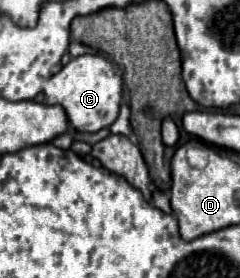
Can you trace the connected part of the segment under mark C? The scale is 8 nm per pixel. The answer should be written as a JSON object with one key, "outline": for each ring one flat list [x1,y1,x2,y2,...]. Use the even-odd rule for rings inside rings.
{"outline":[[80,55,74,57,68,65,62,67,56,75,52,75,44,83,44,95,48,105,62,105,68,121,76,131,96,133,104,127,110,127,120,111,122,99,122,83,118,75,114,75,112,65,102,55]]}

